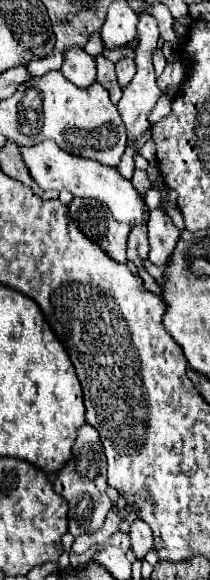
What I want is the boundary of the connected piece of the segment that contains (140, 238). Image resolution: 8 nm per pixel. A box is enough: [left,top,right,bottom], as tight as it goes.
[128,226,148,270]

